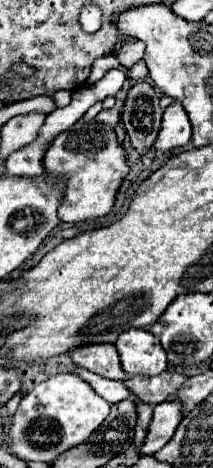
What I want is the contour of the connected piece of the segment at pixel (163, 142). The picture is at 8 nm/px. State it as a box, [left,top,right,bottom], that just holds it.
[154,102,192,150]

